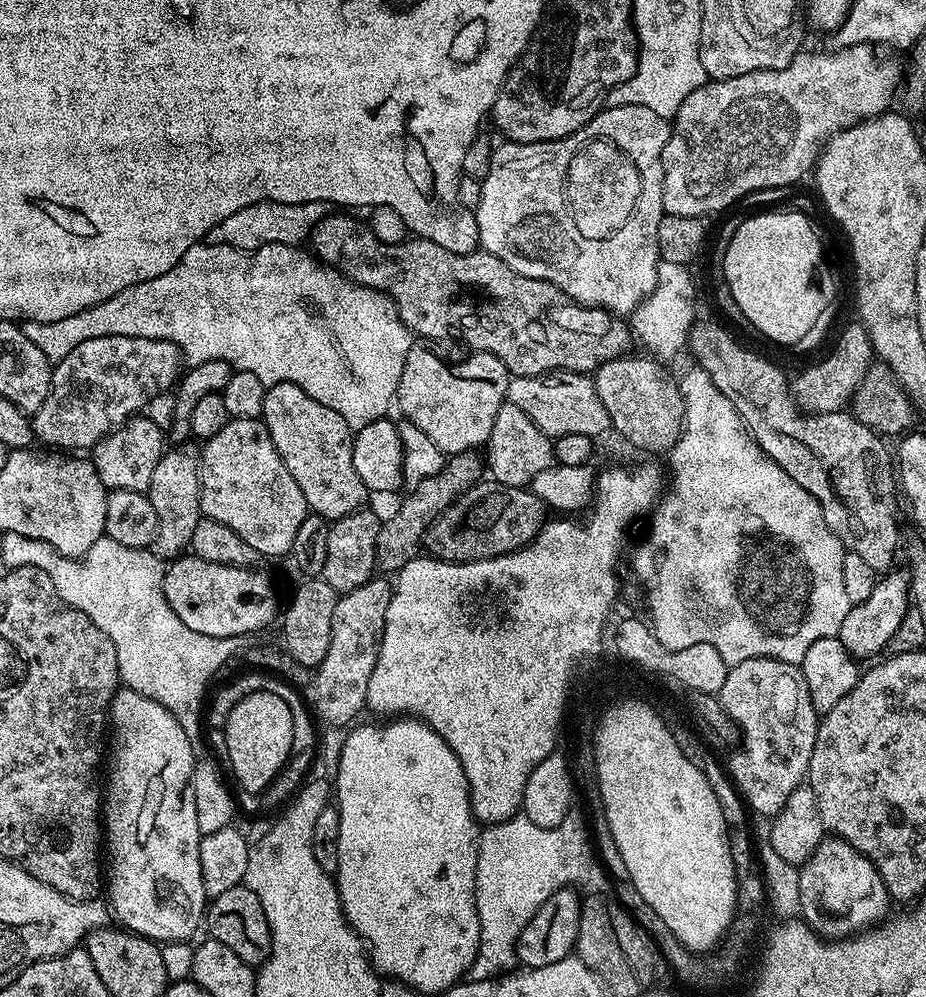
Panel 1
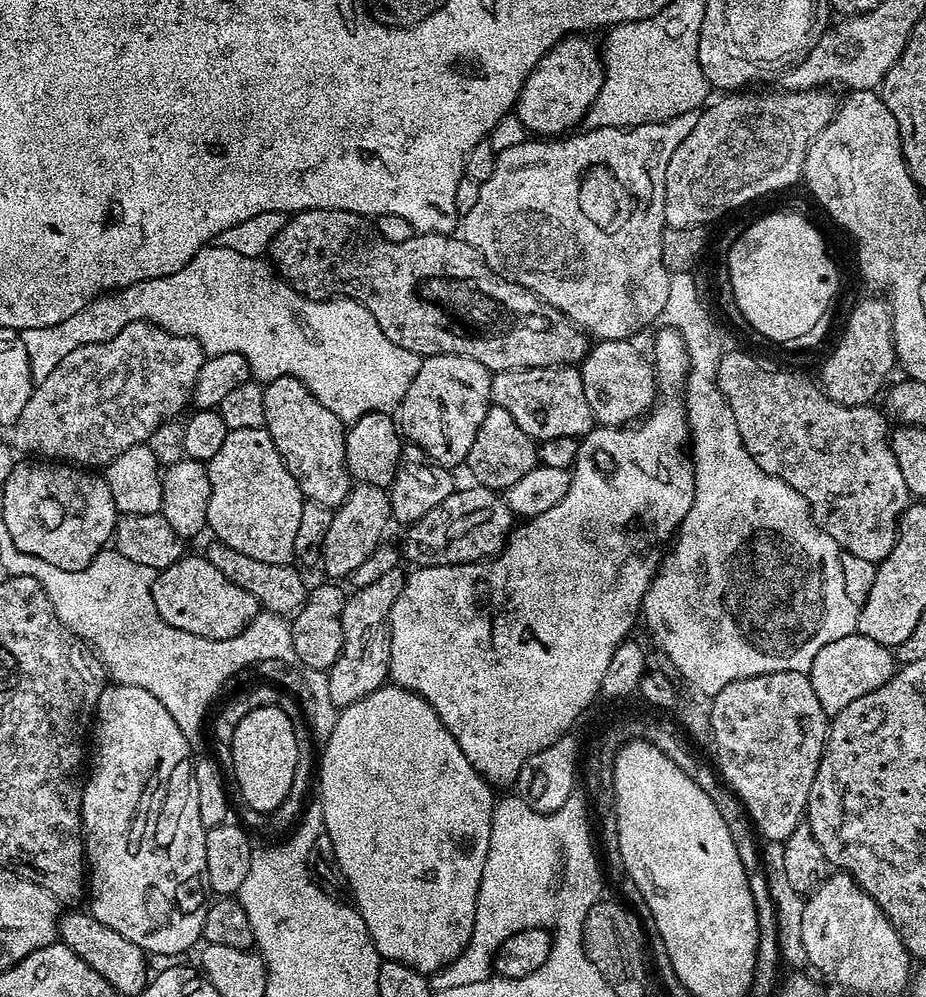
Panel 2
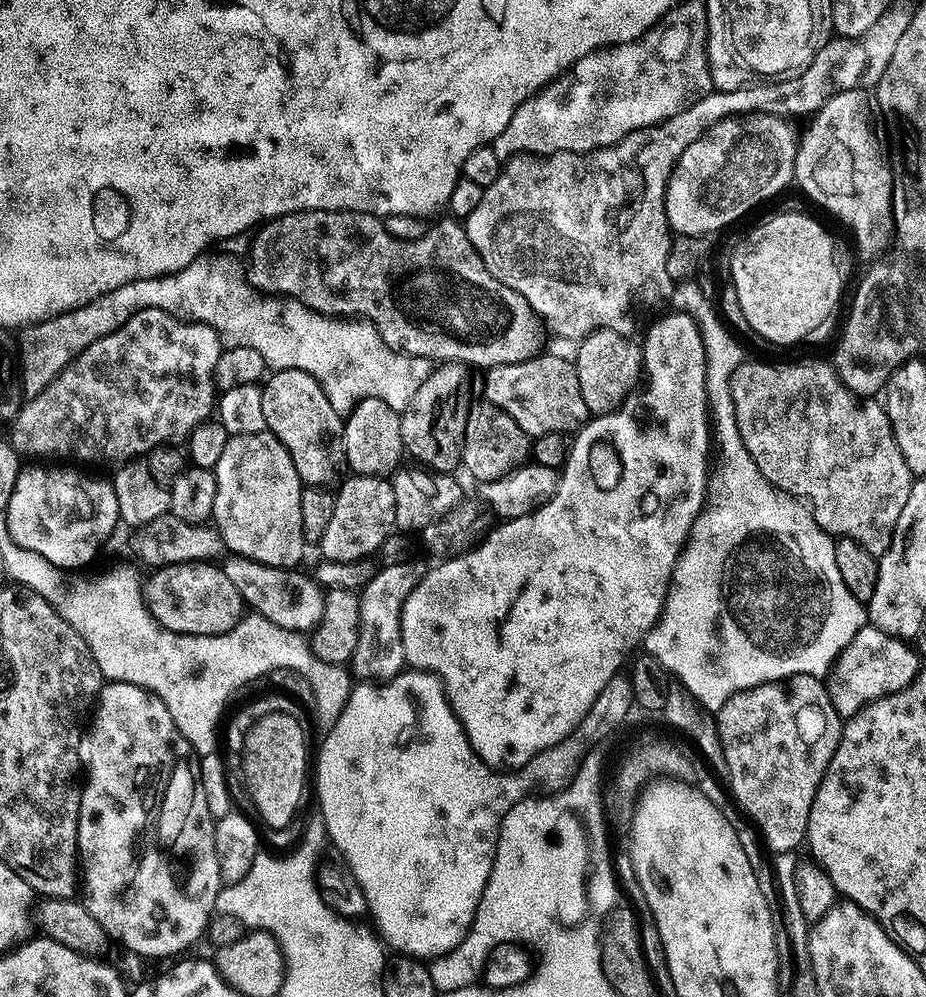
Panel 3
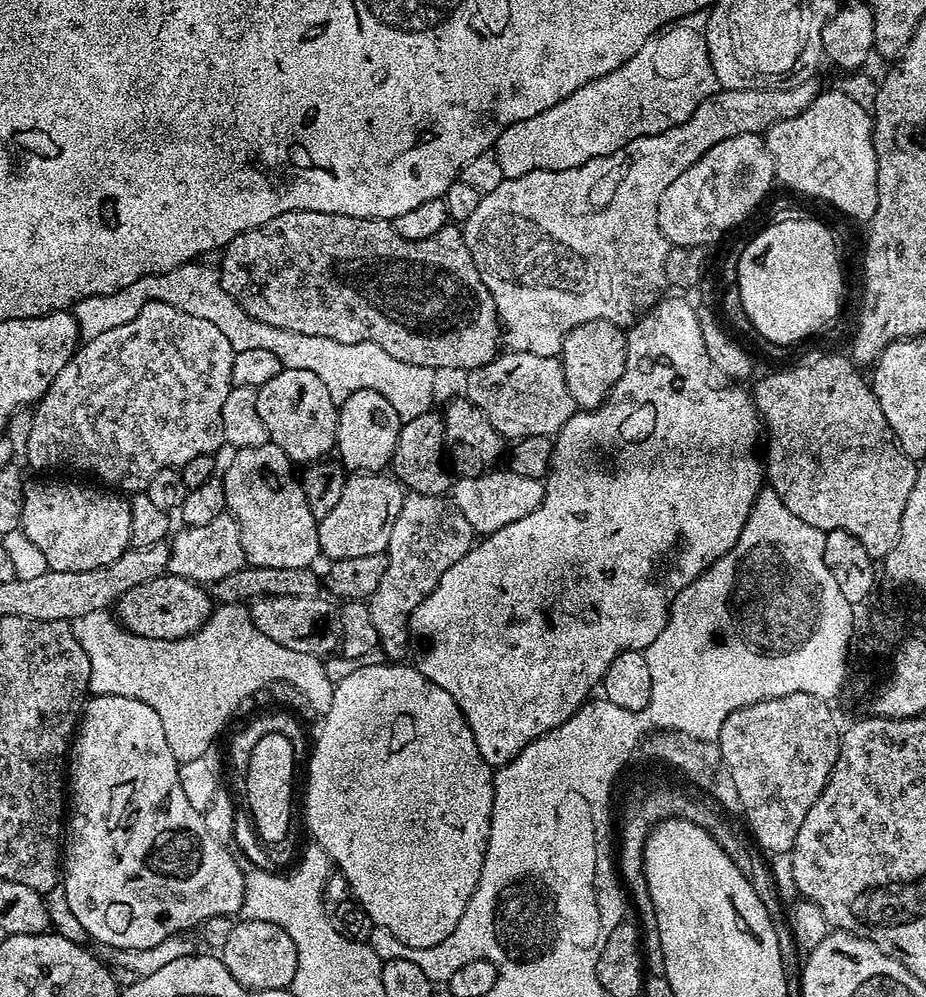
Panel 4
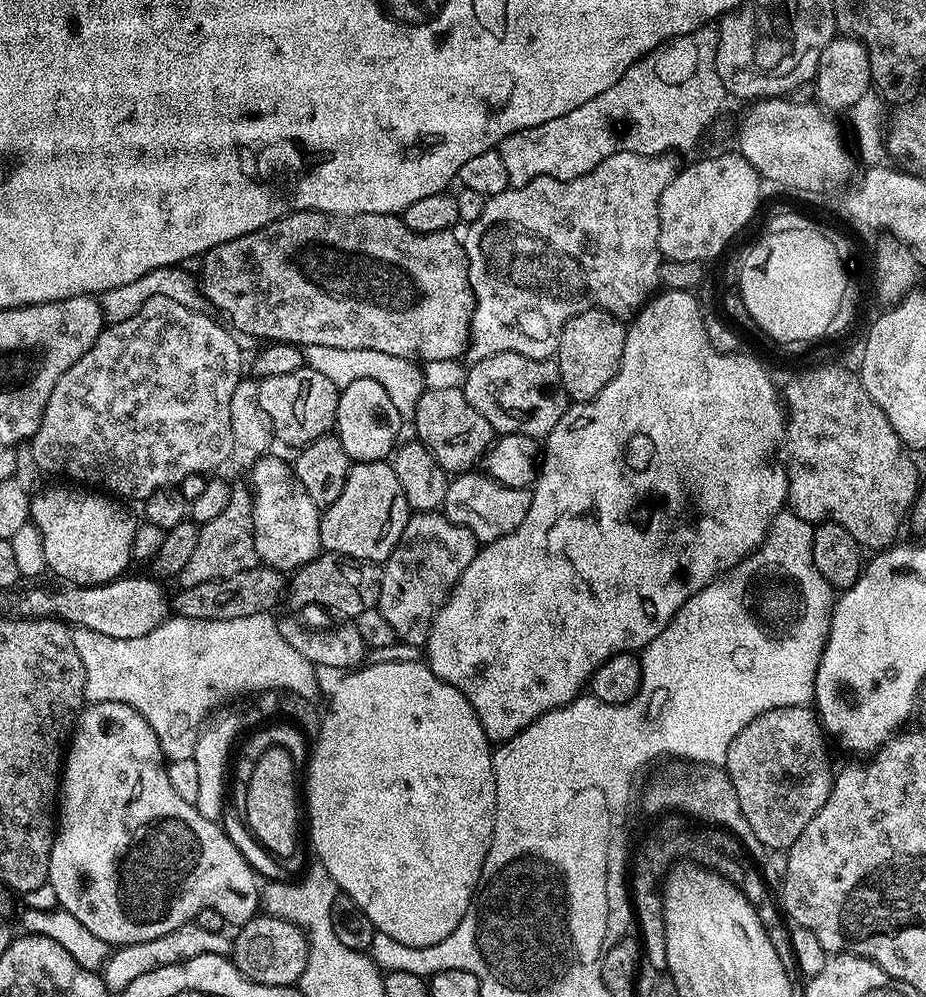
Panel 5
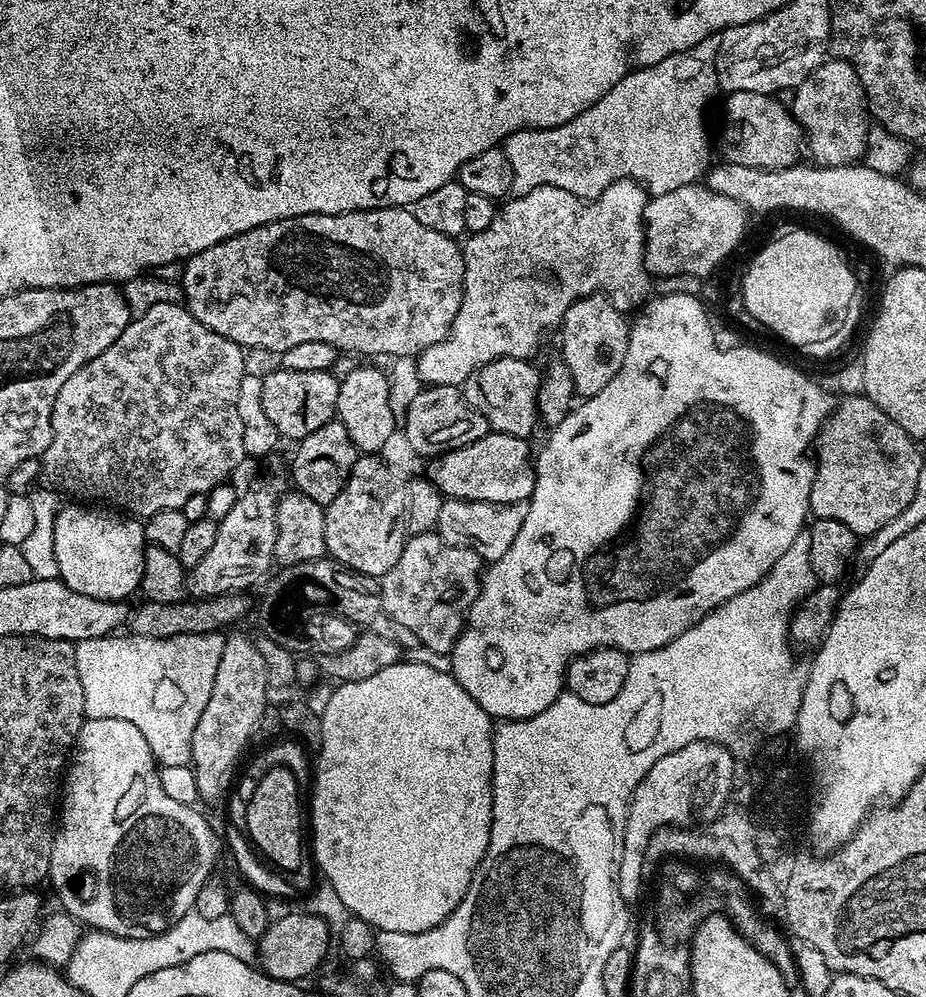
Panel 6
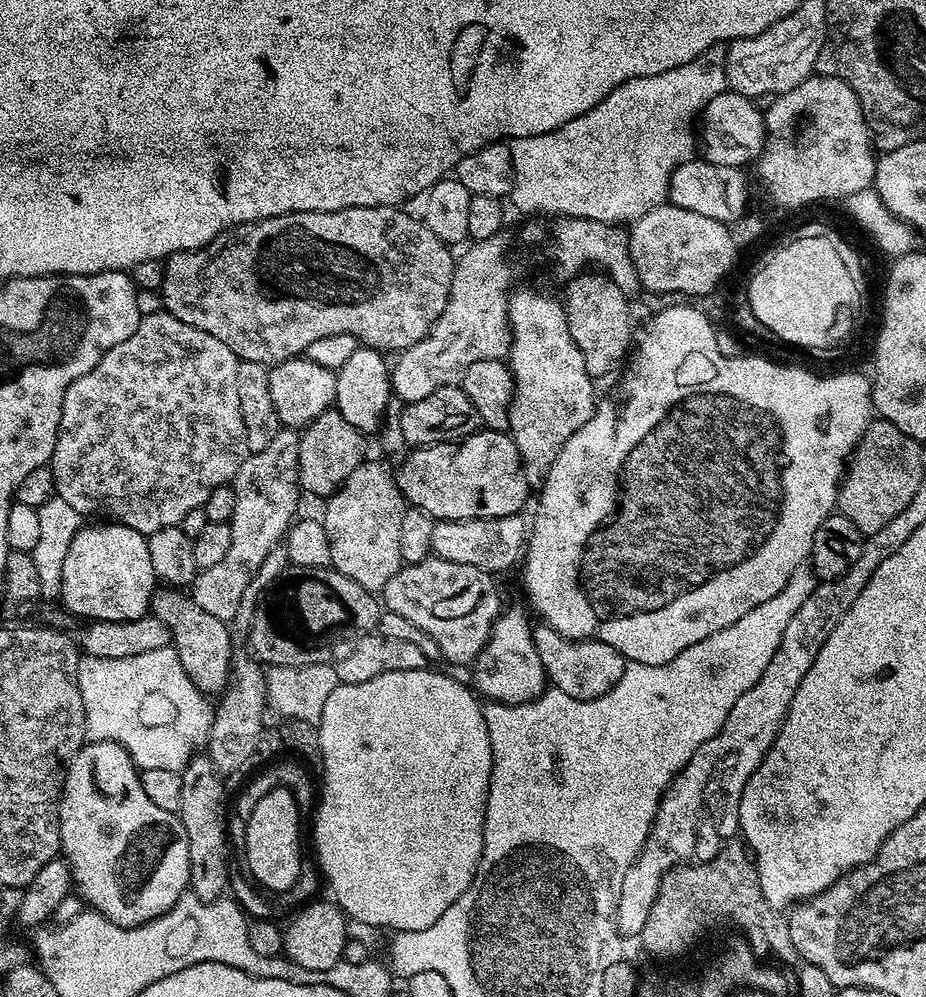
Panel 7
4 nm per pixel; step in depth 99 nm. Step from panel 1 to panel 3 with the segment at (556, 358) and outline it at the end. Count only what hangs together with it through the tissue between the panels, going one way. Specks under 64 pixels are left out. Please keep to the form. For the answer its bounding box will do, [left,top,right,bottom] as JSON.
[246,212,541,370]

